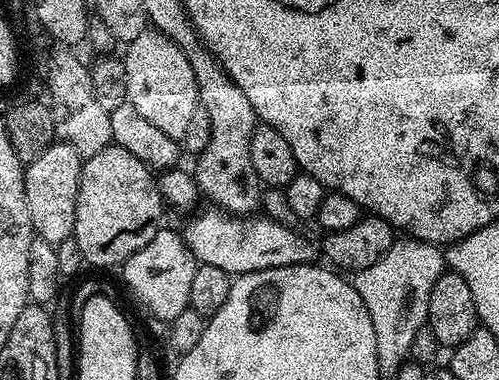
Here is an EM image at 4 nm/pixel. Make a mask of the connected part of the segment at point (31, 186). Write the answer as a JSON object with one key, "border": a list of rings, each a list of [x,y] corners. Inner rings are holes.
{"border":[[[55,141],[40,156],[36,156],[25,167],[24,196],[28,200],[28,216],[32,220],[35,235],[48,244],[59,246],[64,240],[73,238],[76,224],[76,196],[82,175],[82,155],[67,142]]]}

